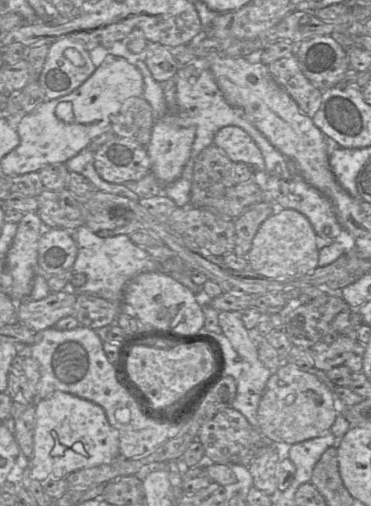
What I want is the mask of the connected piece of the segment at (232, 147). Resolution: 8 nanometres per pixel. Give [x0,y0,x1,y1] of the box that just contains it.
[214,126,265,171]

